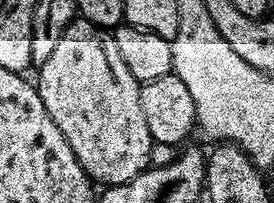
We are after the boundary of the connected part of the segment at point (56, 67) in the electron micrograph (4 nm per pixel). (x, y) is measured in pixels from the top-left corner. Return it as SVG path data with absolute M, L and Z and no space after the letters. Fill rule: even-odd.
M75 18L68 30L64 30L64 38L60 38L56 51L49 56L48 62L40 65L37 72L36 87L40 102L44 102L52 122L60 126L60 134L68 138L72 154L76 154L80 166L91 181L99 185L102 183L102 186L123 184L151 167L150 151L154 139L152 134L148 134L148 121L144 119L144 110L140 107L140 82L132 78L128 66L124 66L120 50L116 50L116 42L107 29Z

